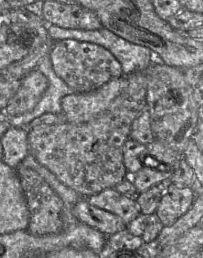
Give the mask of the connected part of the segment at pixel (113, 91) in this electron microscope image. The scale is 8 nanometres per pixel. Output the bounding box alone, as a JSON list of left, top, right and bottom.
[61,77,123,123]

